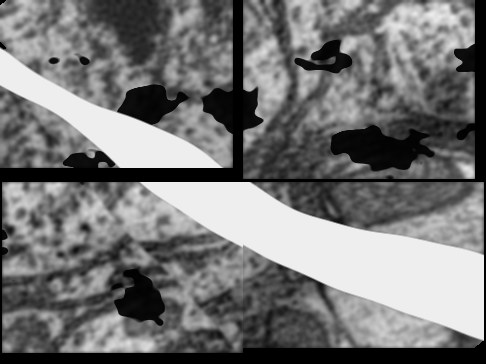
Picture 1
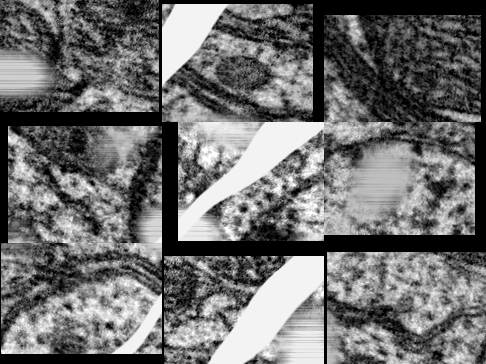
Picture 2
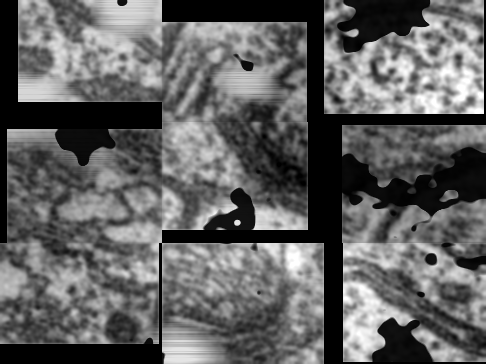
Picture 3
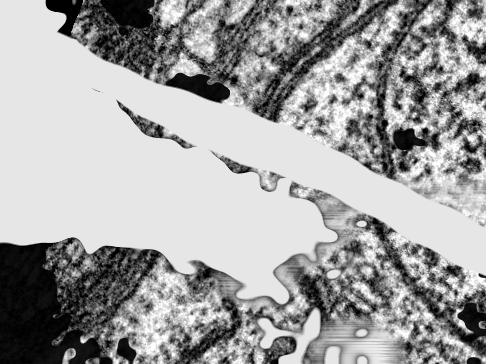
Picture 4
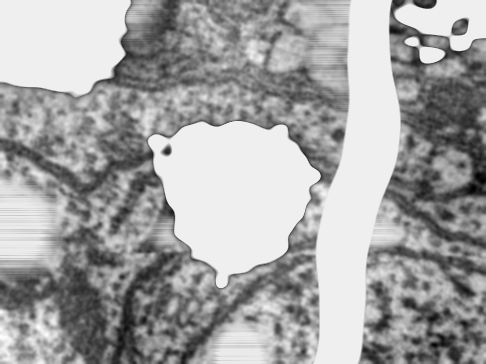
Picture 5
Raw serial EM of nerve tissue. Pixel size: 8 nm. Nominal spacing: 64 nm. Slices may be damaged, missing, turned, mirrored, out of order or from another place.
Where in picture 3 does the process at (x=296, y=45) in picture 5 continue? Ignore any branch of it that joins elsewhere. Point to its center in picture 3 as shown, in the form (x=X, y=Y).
(x=84, y=207)

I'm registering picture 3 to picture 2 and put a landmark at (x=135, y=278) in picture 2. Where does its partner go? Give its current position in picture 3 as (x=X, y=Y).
(x=362, y=285)

